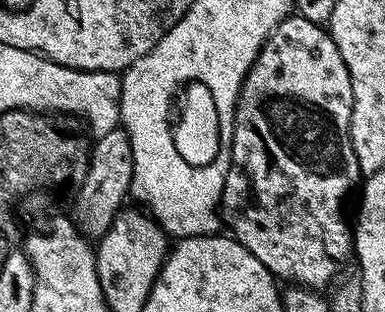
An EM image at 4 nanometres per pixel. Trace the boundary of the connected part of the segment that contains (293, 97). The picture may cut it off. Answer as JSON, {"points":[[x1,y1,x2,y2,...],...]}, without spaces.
{"points":[[299,16,277,22,238,91,236,119,232,122,232,159,220,206,223,221,232,229,231,237,241,242,272,275,280,280,289,278,289,283,317,292,333,285,340,265,354,250,349,223,347,226,340,215,344,197,362,178,350,136,351,115,350,72,331,33,321,23]]}

